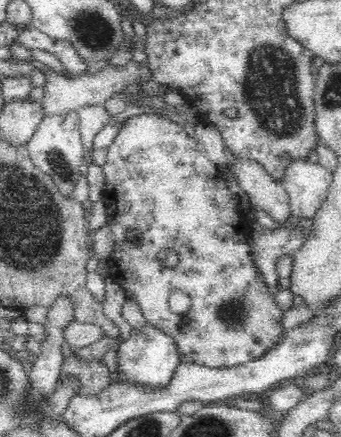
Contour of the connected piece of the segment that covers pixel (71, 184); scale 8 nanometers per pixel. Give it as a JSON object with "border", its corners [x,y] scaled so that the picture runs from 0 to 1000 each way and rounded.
{"border":[[[211,252],[194,261],[147,261],[126,265],[111,284],[106,302],[79,325],[79,341],[106,384],[147,400],[173,437],[205,453],[235,407],[235,375],[246,348],[243,320],[238,314],[232,259]]]}

